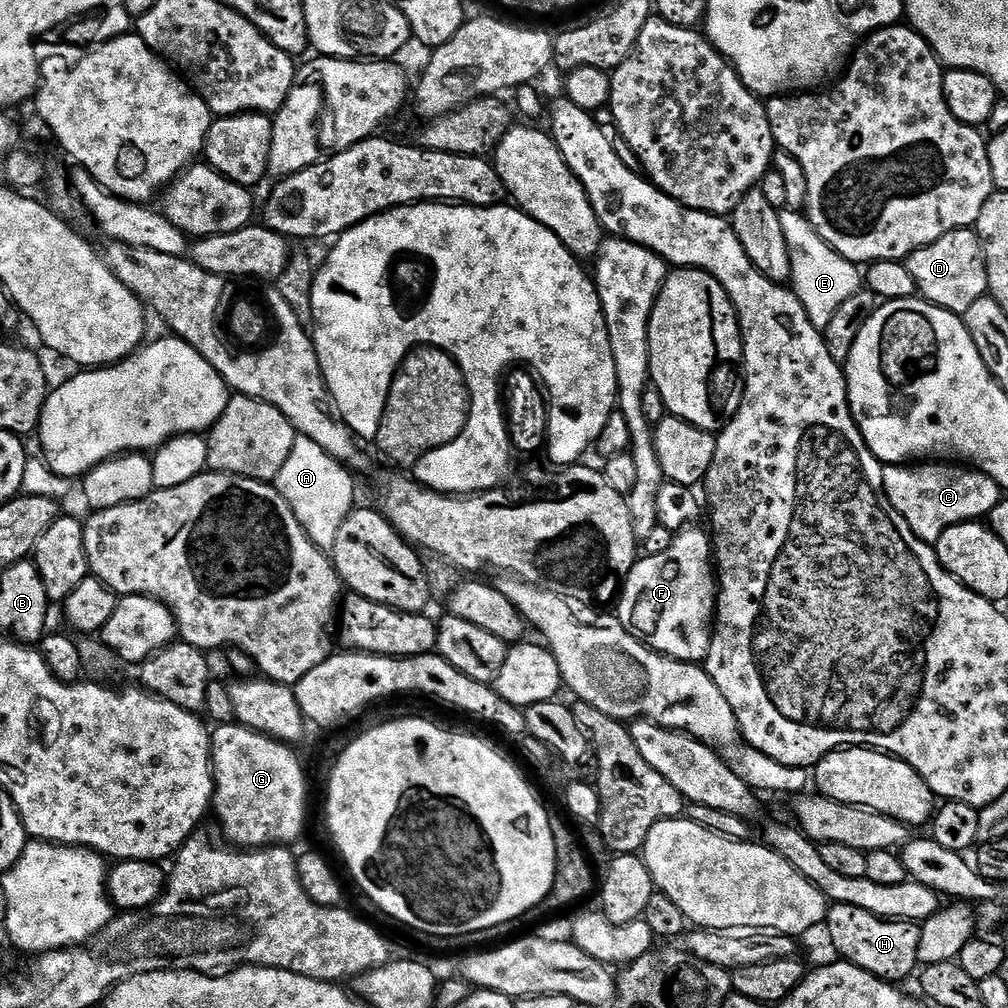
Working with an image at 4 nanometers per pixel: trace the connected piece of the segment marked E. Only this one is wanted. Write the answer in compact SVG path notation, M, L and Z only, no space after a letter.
M784 210L780 212L780 218L792 263L790 287L802 302L812 325L823 330L826 326L830 326L830 318L834 318L838 306L842 306L842 302L846 302L846 298L861 291L861 269L846 258L842 258L842 254L835 252L818 235L816 227L808 221L807 215L803 211Z

